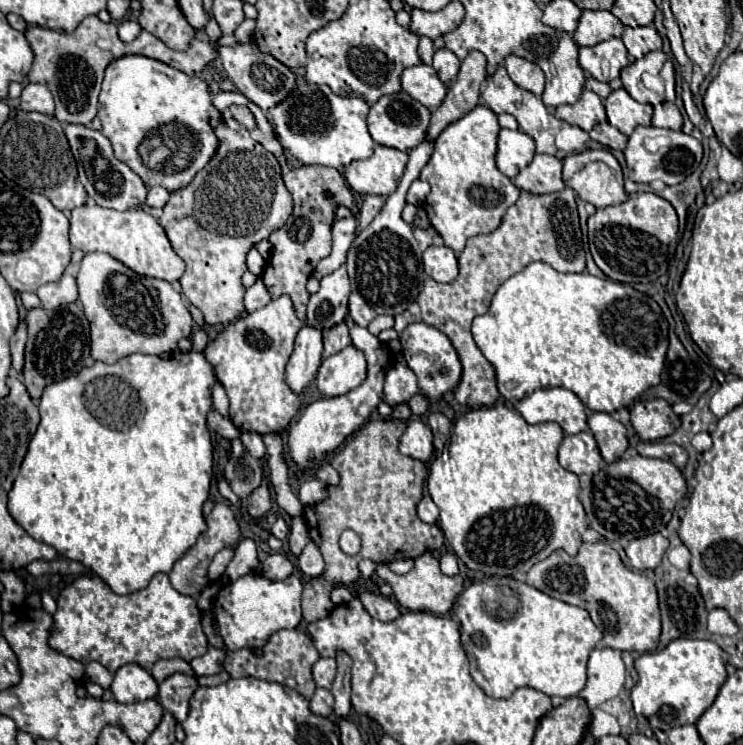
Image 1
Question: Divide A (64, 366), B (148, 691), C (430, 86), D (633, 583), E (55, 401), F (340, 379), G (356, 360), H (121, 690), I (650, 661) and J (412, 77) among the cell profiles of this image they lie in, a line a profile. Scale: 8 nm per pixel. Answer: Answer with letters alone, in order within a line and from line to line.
A
B H
C J
D
E
F G
I

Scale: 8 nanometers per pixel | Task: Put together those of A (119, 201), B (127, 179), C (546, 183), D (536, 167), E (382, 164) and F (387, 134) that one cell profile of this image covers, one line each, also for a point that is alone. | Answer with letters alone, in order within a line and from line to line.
A B
C D
E
F

